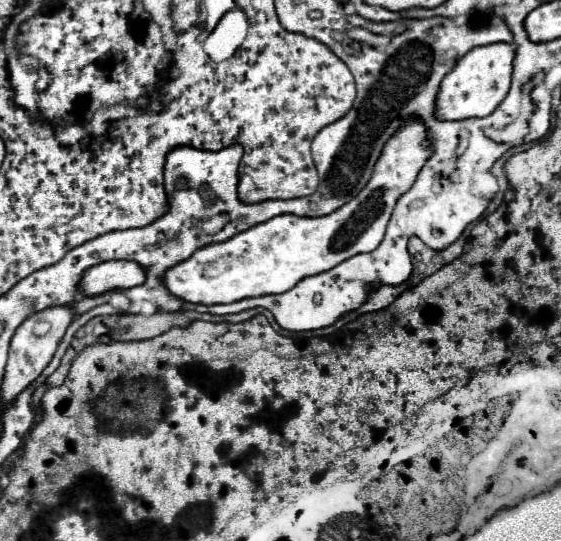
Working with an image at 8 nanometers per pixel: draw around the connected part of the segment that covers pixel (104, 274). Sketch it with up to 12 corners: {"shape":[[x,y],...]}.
{"shape":[[105,261],[85,271],[79,289],[101,295],[145,283],[137,261]]}

